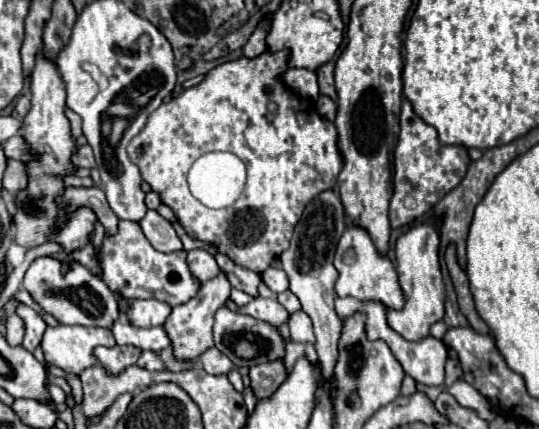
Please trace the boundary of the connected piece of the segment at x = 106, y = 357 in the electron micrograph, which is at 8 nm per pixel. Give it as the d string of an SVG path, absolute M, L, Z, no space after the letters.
M116 345L114 349L102 349L102 347L98 347L94 353L96 353L100 365L102 365L108 373L118 375L118 373L124 371L126 367L134 365L134 363L138 361L138 357L140 357L142 351L140 351L138 347L134 347L134 345L126 345L126 347Z

